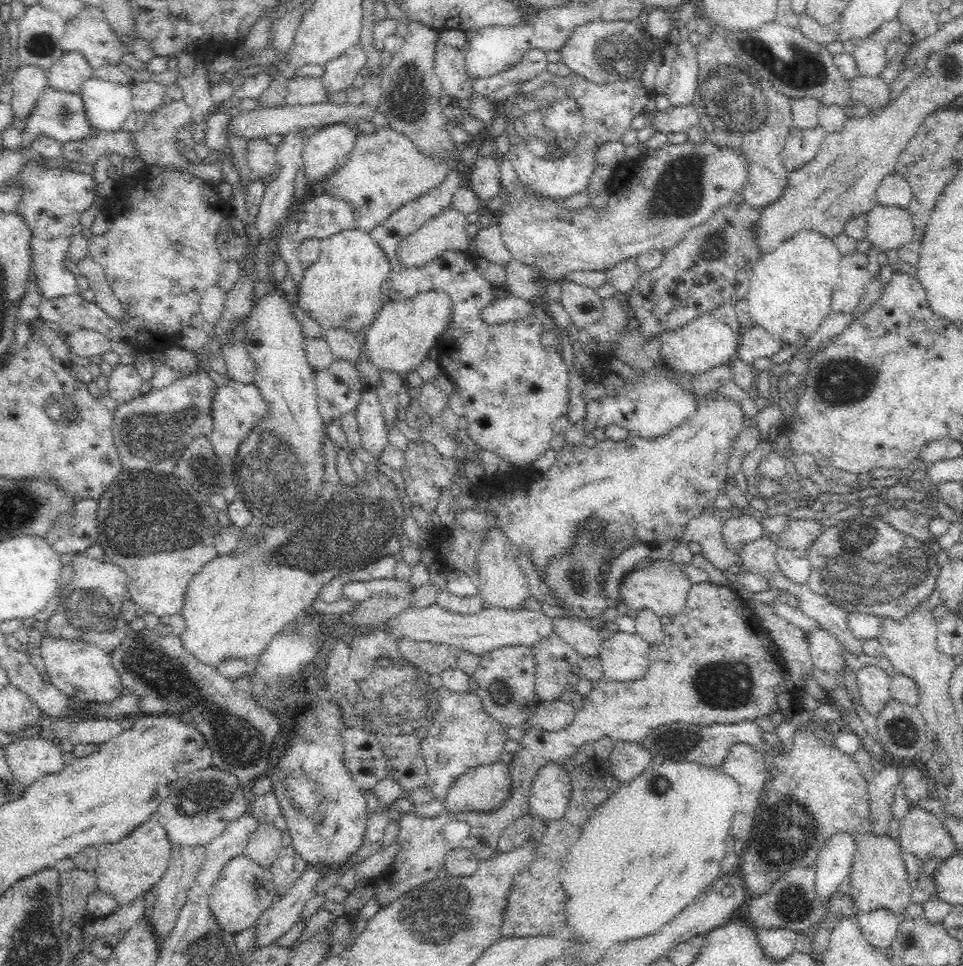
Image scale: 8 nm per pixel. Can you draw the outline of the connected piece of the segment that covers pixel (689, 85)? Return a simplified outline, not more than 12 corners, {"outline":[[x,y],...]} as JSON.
{"outline":[[674,46],[678,56],[663,94],[672,107],[693,102],[700,67],[697,46]]}

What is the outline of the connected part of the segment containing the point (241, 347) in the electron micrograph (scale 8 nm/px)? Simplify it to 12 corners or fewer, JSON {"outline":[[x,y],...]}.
{"outline":[[243,341],[218,351],[230,379],[253,383],[255,362]]}

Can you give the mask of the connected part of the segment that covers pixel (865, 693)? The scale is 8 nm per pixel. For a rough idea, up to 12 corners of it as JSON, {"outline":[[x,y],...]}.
{"outline":[[878,665],[855,672],[865,709],[876,715],[893,696]]}

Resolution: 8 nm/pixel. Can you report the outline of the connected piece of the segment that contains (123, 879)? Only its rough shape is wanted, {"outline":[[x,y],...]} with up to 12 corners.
{"outline":[[157,813],[101,844],[100,891],[127,905],[155,886],[172,844]]}

